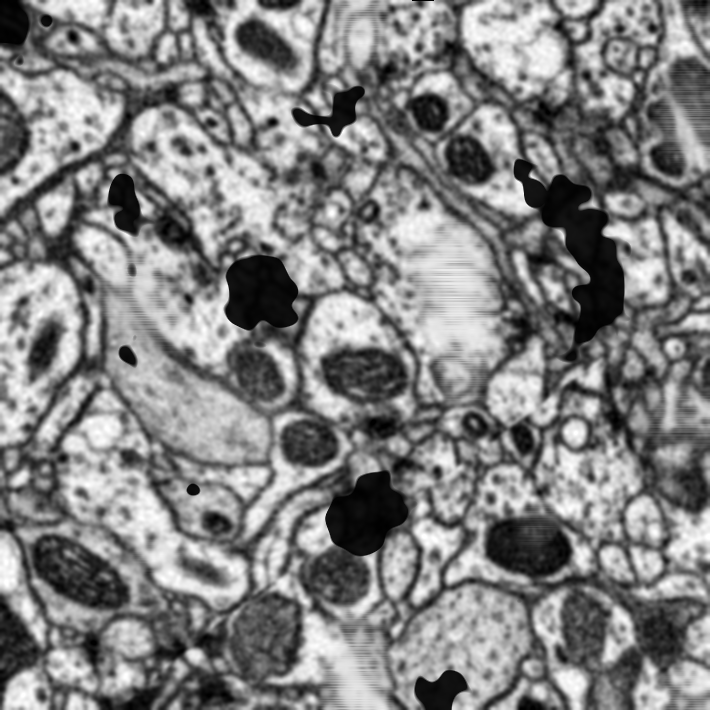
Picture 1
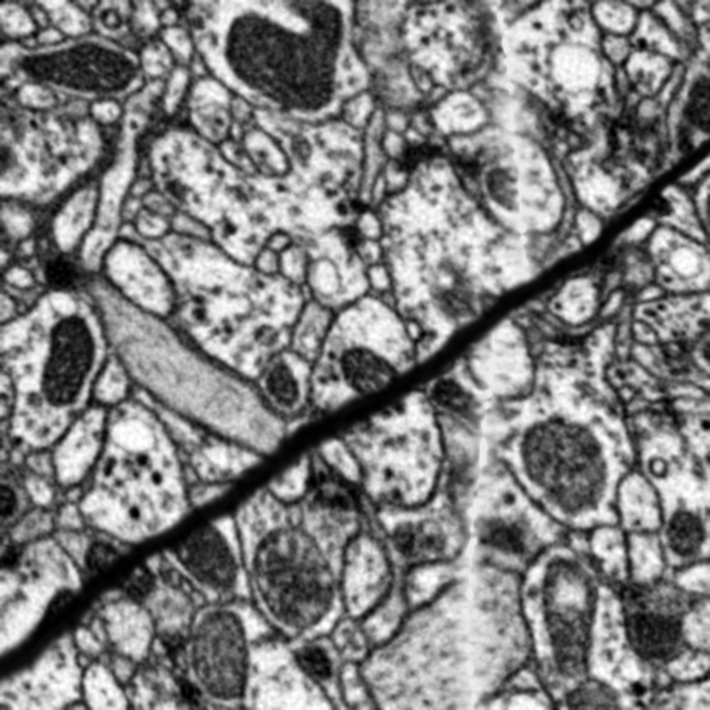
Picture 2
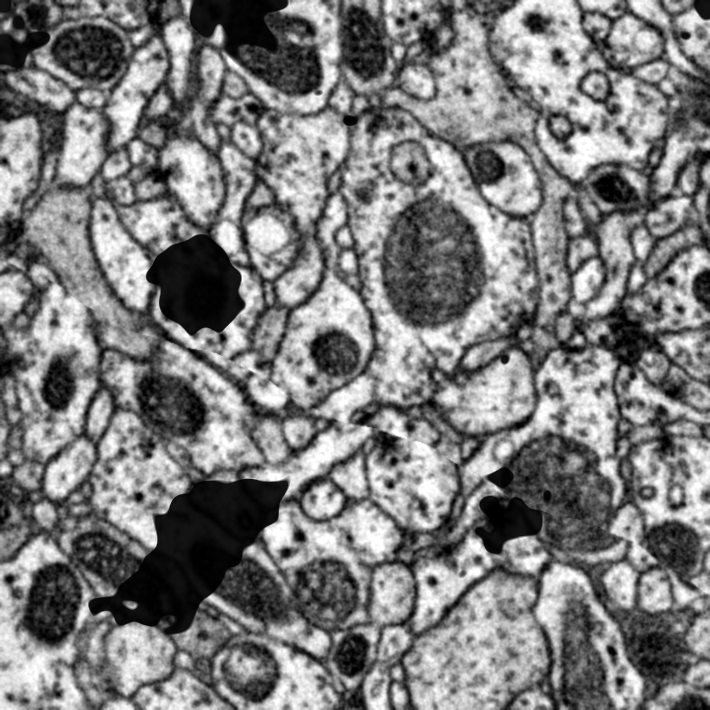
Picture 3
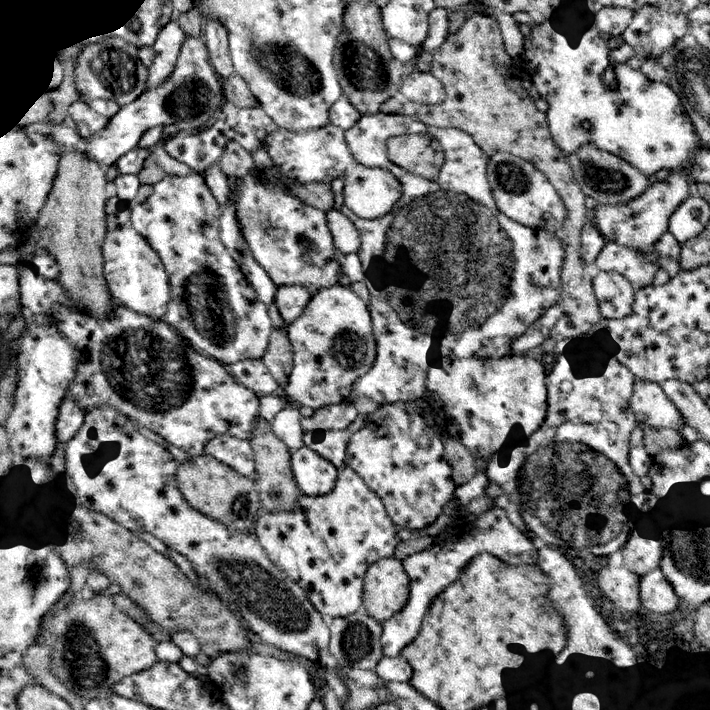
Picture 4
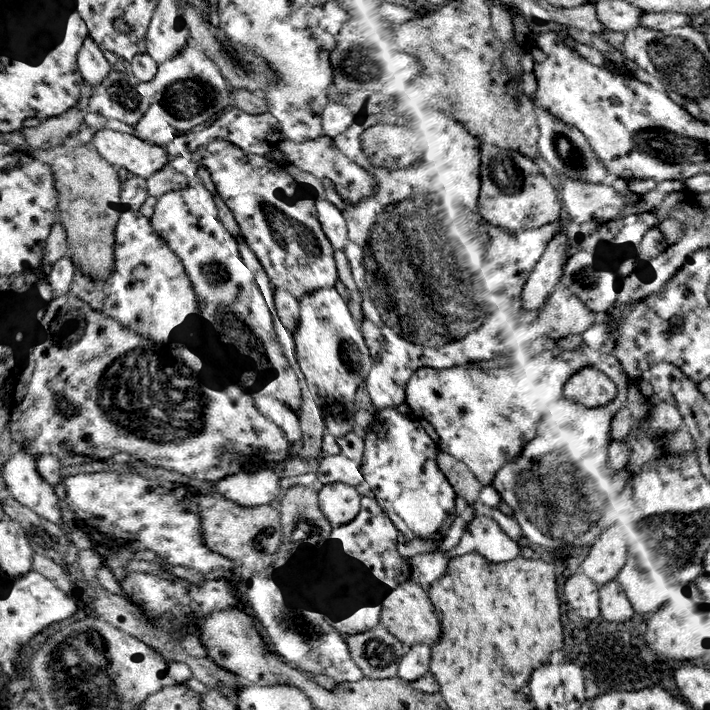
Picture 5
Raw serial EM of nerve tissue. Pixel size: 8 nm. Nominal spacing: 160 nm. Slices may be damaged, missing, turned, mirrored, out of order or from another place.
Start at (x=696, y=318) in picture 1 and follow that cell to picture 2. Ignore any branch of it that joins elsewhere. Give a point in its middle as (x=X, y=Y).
(x=566, y=447)

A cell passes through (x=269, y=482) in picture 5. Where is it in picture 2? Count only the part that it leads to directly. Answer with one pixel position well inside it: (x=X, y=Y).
(x=440, y=252)

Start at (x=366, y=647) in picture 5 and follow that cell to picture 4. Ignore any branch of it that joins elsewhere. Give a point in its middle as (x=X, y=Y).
(x=356, y=641)

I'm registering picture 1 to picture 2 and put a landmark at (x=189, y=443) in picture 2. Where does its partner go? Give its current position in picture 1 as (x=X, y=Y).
(x=158, y=446)

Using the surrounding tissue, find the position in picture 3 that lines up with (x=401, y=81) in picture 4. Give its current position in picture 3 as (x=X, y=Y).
(x=393, y=72)

